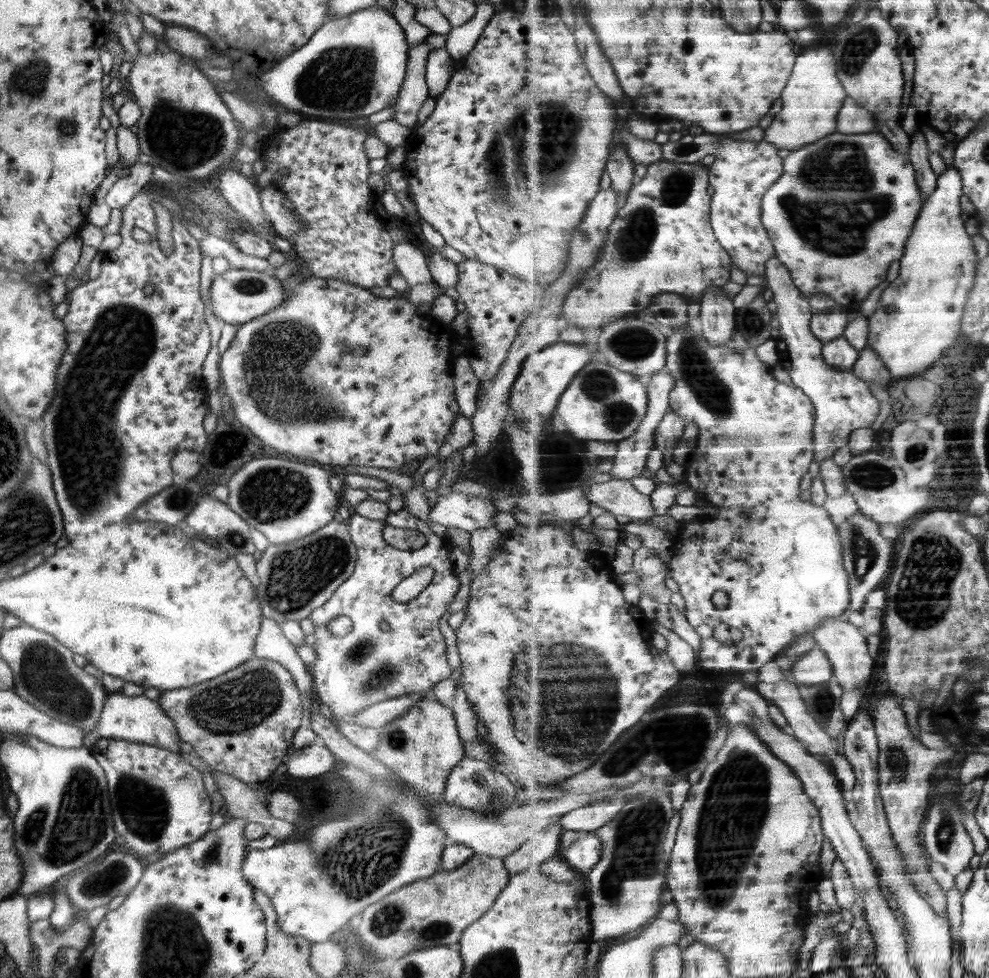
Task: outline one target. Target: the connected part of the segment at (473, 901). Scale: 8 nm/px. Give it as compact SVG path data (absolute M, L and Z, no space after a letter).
M474 853L454 870L438 870L434 876L407 884L370 904L362 912L356 932L374 950L377 960L402 957L414 949L456 946L465 929L484 915L508 882L502 858Z

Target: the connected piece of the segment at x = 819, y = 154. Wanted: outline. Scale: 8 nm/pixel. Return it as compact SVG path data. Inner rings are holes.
M838 131L834 136L827 136L826 139L820 140L818 144L797 149L785 159L784 175L770 188L763 201L763 221L776 245L777 256L788 265L796 284L802 289L802 292L805 292L806 297L812 298L812 295L816 295L816 293L830 294L838 304L844 305L848 311L858 312L862 310L862 303L868 299L870 293L888 280L892 262L904 258L910 237L924 210L924 204L922 188L918 184L917 169L911 155L902 155L894 149L893 142L884 133L842 134Z

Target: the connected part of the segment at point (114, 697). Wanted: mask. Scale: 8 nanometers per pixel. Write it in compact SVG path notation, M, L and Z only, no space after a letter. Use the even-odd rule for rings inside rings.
M108 693L100 711L100 719L92 733L88 733L84 738L84 747L92 747L100 738L122 739L156 745L172 752L178 752L180 748L180 737L176 731L176 725L160 707L157 700L150 700L145 695L125 696L119 693Z

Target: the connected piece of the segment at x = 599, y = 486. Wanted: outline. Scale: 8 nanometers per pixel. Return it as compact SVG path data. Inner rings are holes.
M612 479L604 483L592 482L588 488L588 499L614 515L637 518L639 522L656 516L654 499L637 490L632 481Z

